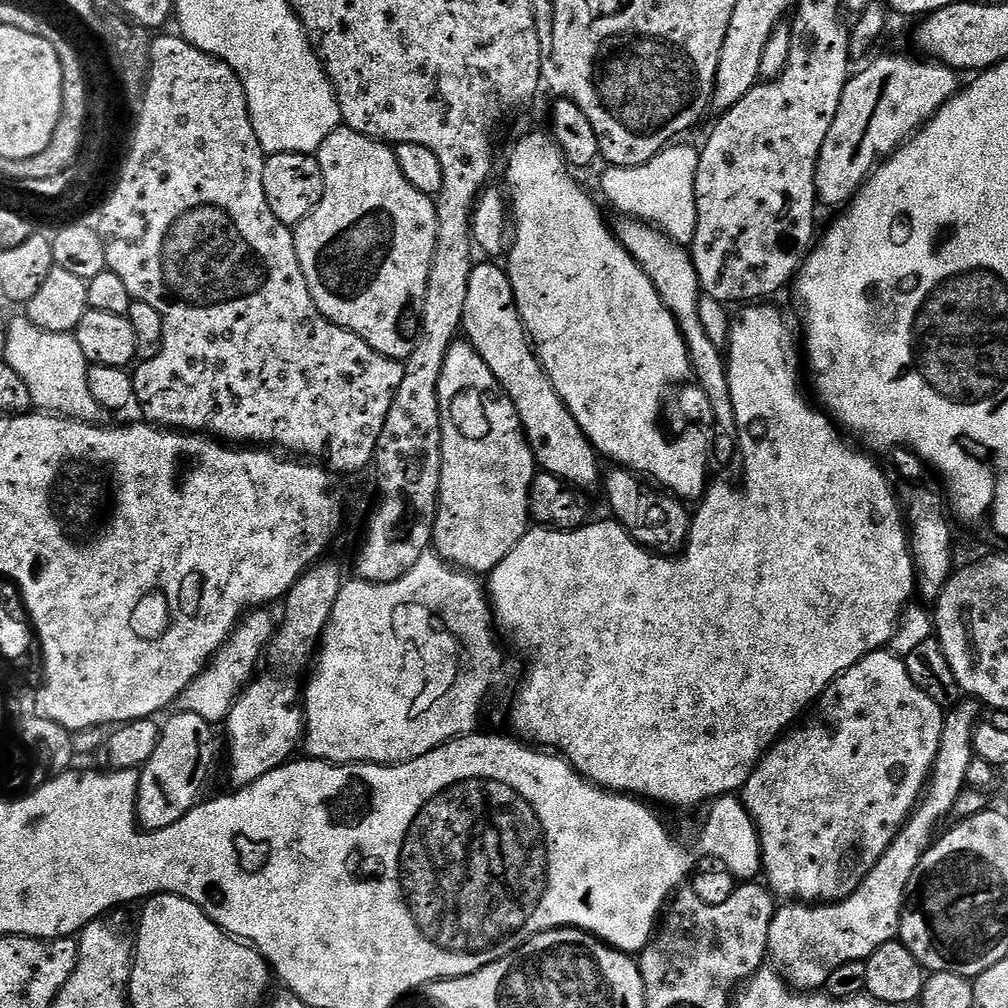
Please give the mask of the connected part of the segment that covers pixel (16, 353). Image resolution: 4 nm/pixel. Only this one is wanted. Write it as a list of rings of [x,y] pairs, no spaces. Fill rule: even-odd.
[[[24,314],[11,317],[8,320],[2,358],[10,366],[10,370],[14,370],[14,374],[18,374],[22,382],[26,382],[26,390],[30,390],[32,403],[39,411],[85,422],[101,419],[99,416],[102,416],[102,409],[98,402],[94,402],[88,385],[90,365],[73,333],[42,330],[34,326],[34,322],[30,322]]]

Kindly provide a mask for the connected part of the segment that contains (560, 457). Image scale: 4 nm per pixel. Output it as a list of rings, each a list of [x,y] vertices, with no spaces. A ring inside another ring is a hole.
[[[477,263],[470,274],[470,287],[466,293],[463,335],[474,351],[480,355],[482,362],[490,366],[494,378],[502,390],[514,402],[518,418],[528,437],[528,445],[534,454],[537,465],[543,471],[554,474],[559,480],[567,480],[577,489],[592,488],[601,483],[601,457],[591,440],[582,434],[581,421],[566,410],[562,398],[554,390],[550,378],[545,374],[540,359],[536,357],[524,323],[518,314],[514,290],[510,278],[499,263]]]

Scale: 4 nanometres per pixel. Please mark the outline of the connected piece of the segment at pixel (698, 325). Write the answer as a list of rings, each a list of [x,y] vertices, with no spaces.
[[[631,218],[617,219],[614,231],[620,240],[621,246],[631,254],[634,262],[642,266],[642,270],[654,282],[654,290],[662,298],[662,302],[668,308],[670,315],[676,320],[684,341],[688,347],[688,367],[691,375],[696,375],[695,383],[699,391],[708,399],[712,407],[712,416],[716,419],[716,428],[720,433],[714,436],[714,460],[720,464],[728,464],[738,452],[736,435],[736,419],[734,418],[734,406],[730,398],[730,382],[728,381],[728,365],[725,353],[708,337],[704,329],[704,320],[700,317],[700,296],[702,297],[702,285],[698,282],[696,273],[696,261],[693,253],[683,244],[675,242],[650,224],[643,224],[640,220]]]

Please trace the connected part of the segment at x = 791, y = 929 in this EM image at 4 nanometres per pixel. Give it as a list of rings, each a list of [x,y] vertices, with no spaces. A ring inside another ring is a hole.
[[[964,698],[945,715],[942,742],[920,803],[912,809],[912,815],[886,854],[882,854],[874,870],[870,870],[854,894],[835,902],[788,902],[777,907],[776,916],[770,922],[768,956],[771,967],[793,989],[823,989],[826,978],[830,978],[838,966],[846,962],[867,961],[878,946],[886,946],[886,942],[899,937],[900,915],[910,878],[924,853],[932,847],[936,827],[953,813],[967,785],[967,770],[974,757],[972,734],[981,719],[980,711],[982,708],[977,701]]]

